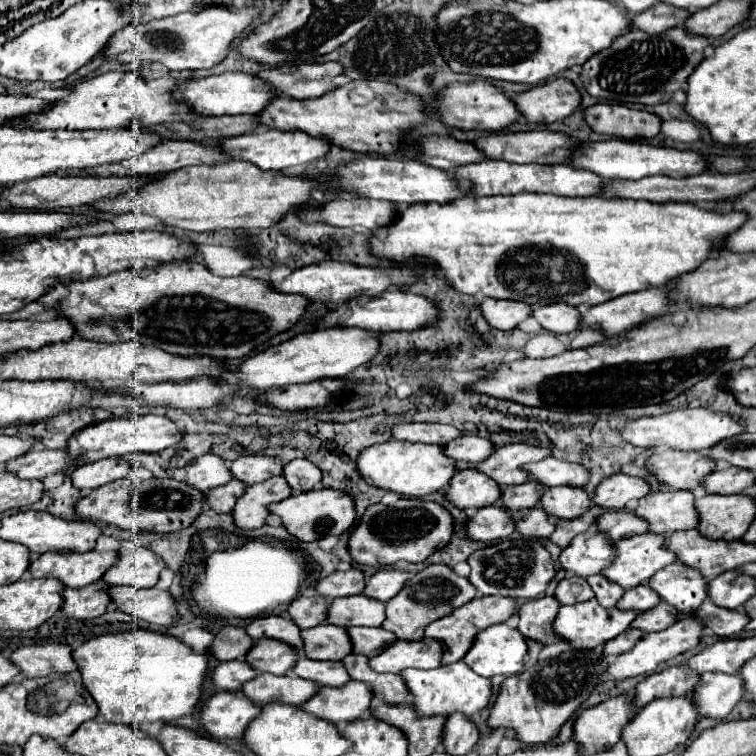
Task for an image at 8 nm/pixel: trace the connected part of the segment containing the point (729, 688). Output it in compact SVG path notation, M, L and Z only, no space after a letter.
M706 672L694 690L694 704L700 716L726 718L732 708L744 698L744 682L740 676Z

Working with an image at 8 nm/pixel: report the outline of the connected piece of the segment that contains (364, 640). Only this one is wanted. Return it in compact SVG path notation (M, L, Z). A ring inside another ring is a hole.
M348 628L348 634L352 638L354 652L366 654L366 656L378 656L382 648L390 646L396 640L396 634L384 630L384 628Z

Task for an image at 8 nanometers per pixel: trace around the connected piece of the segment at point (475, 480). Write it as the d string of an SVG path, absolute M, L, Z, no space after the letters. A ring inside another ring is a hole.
M458 470L454 482L450 482L444 496L458 508L484 508L496 504L500 498L500 486L478 470Z

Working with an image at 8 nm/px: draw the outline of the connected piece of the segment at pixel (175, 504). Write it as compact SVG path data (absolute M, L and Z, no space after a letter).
M128 478L110 482L76 504L76 512L94 522L108 522L124 530L132 532L178 532L188 526L202 514L206 506L206 494L196 490L186 482L178 482L174 478L150 478L140 484L132 484Z

